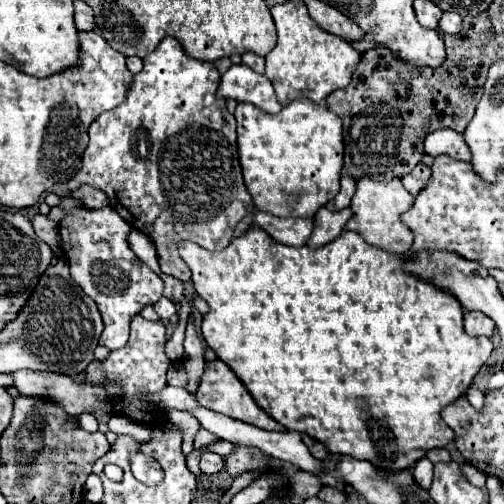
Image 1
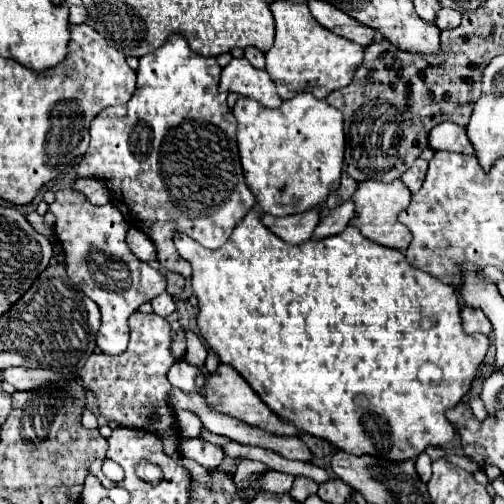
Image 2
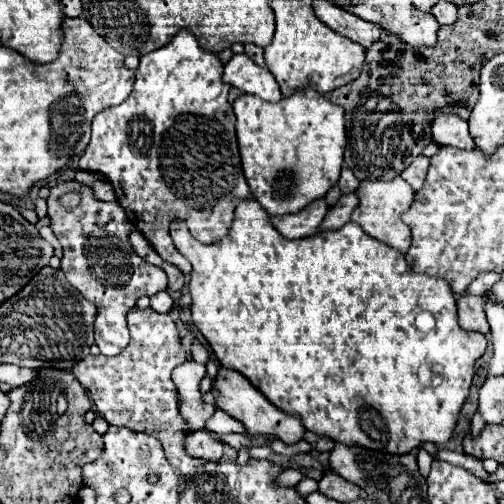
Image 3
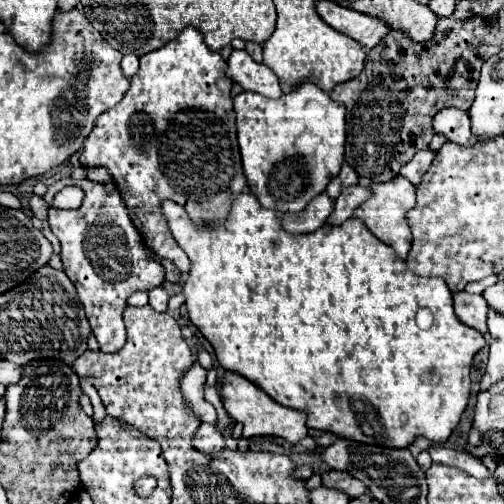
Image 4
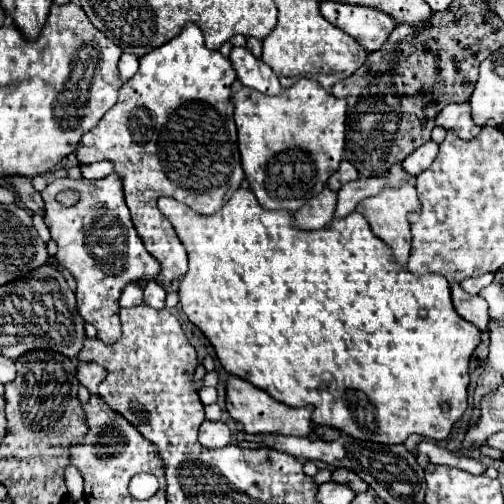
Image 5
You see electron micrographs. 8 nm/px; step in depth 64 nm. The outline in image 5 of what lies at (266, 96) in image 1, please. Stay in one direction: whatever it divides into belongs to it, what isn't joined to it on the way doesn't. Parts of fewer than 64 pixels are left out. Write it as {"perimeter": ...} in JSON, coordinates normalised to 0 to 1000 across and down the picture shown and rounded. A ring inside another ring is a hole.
{"perimeter":[[[460,95],[456,119],[484,171],[508,175],[512,183],[536,187],[536,190],[560,183],[560,171],[544,139],[528,123],[508,115],[492,95]]]}

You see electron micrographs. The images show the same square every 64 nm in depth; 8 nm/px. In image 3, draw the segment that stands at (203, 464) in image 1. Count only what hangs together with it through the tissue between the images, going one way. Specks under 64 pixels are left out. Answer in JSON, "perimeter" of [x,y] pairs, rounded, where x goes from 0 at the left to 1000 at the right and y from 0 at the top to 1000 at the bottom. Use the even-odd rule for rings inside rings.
{"perimeter":[[[409,849],[381,857],[365,885],[373,889],[373,901],[401,905],[405,913],[437,913],[440,905],[440,877],[429,873],[429,865]]]}

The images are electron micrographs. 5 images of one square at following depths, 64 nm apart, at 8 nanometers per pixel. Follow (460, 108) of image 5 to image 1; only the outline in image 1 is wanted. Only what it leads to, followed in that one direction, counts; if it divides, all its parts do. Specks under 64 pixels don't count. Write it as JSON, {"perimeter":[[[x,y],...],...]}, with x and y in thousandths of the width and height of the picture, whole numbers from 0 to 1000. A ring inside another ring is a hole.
{"perimeter":[[[869,254],[853,262],[849,274],[841,278],[841,302],[853,310],[889,306],[901,310],[905,317],[933,317],[937,310],[917,262],[905,262],[897,254]]]}

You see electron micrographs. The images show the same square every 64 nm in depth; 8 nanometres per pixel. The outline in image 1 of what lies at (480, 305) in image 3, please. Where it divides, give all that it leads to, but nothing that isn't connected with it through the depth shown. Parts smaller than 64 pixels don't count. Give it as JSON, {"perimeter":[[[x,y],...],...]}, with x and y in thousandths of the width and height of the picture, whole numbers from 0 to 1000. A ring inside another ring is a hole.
{"perimeter":[[[921,619],[921,651],[937,667],[976,667],[980,643],[976,635],[956,619]]]}

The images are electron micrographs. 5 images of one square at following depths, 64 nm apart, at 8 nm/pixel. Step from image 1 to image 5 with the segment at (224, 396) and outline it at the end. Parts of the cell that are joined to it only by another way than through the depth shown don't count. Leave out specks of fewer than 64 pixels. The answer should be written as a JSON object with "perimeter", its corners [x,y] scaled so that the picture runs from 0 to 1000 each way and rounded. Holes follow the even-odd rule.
{"perimeter":[[[452,750],[448,766],[448,810],[456,825],[468,837],[480,837],[484,853],[492,861],[575,861],[575,865],[611,865],[619,857],[619,806],[599,806],[599,810],[579,810],[560,798],[548,798],[536,782],[524,774],[492,762],[480,750]]]}

